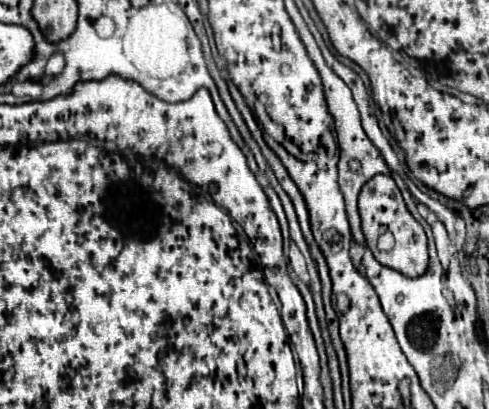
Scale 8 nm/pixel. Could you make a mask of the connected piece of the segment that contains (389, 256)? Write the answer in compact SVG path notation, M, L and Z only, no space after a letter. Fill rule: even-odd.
M378 174L368 180L362 186L362 192L358 196L358 212L362 218L362 230L366 236L366 244L372 250L374 258L388 268L394 268L402 274L408 274L410 278L422 276L428 268L428 244L426 244L426 234L424 228L414 220L414 216L408 212L402 194L389 174ZM392 232L396 236L396 244L390 252L378 252L376 240L380 234Z

